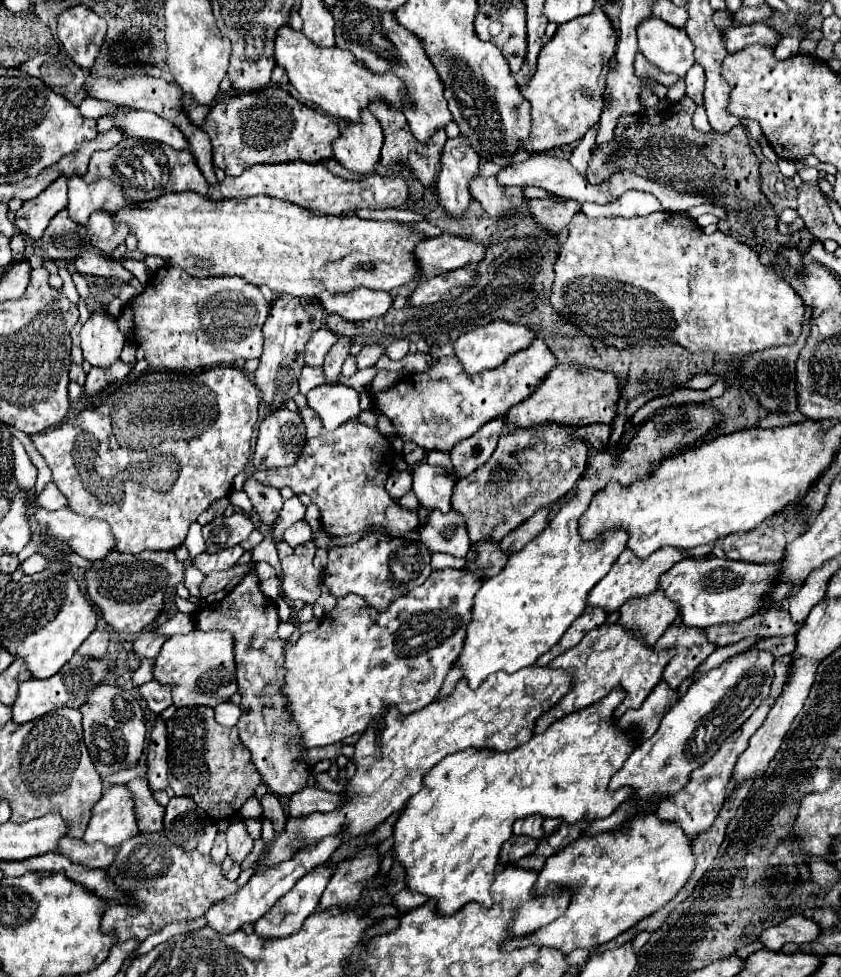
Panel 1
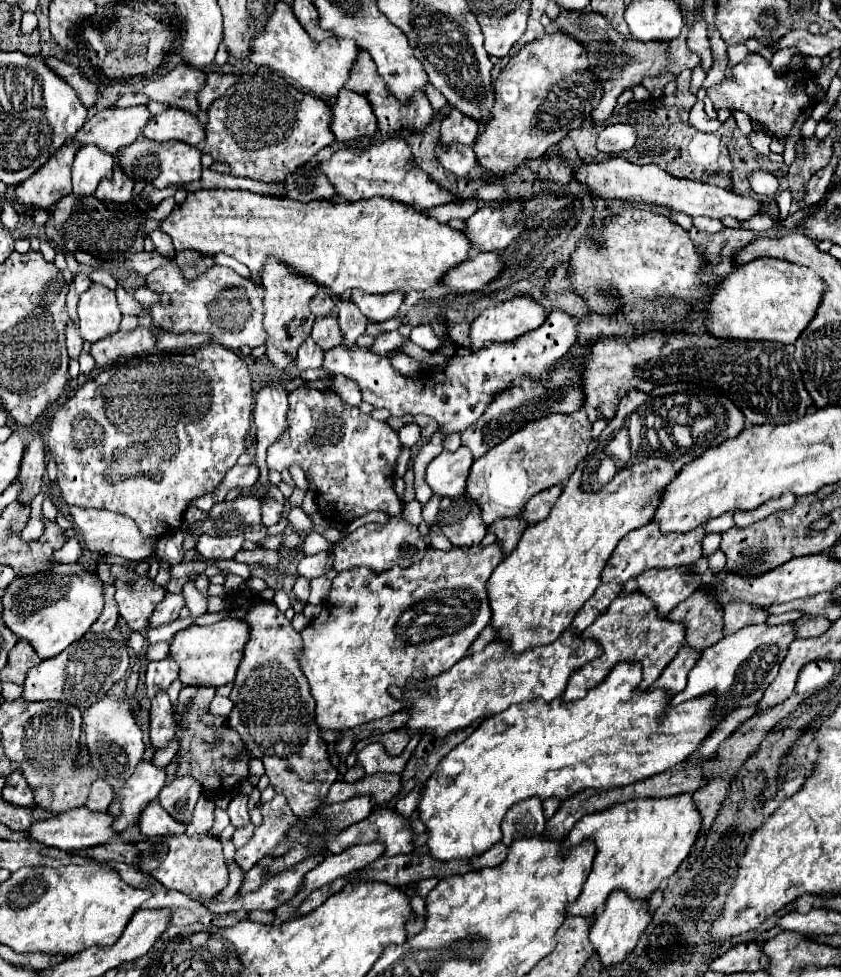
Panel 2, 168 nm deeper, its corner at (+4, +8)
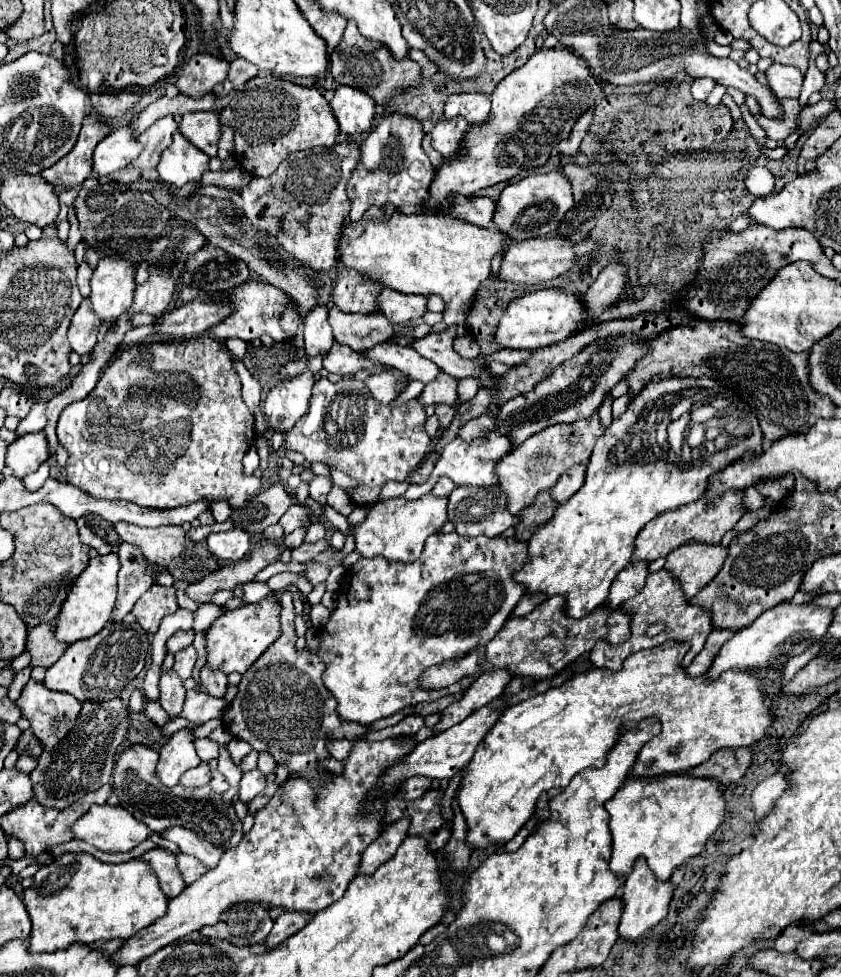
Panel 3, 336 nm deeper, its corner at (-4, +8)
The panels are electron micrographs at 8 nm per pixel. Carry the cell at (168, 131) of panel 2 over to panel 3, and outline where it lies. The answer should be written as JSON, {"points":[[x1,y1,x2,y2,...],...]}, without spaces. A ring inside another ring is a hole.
{"points":[[185,113,179,131,203,153,217,157,217,143,221,139,221,123,217,113]]}

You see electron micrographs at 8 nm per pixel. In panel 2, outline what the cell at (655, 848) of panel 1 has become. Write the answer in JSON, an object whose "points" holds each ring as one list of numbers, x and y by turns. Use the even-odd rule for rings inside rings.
{"points":[[673,795,673,797,661,797,661,799,637,799,637,801,627,801,627,803,617,803,611,805,609,809,593,815,585,815,577,825,569,831,569,835,563,841,563,851,581,845,587,839,595,841,597,855,593,861,591,877,587,879,581,897,565,907,567,915,575,917,595,917,595,913,605,905,607,897,613,891,625,891,631,899,635,901,647,901,661,885,663,879,669,879,681,865,681,861,691,853,691,847,697,839,701,827,701,815,697,813,691,795]]}

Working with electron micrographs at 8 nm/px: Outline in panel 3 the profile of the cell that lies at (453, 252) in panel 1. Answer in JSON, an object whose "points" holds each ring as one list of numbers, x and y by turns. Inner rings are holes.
{"points":[[561,167,551,173,529,175,519,183,511,183,503,189,501,199,497,201,495,227,507,233,513,241,525,241,531,237,553,235,565,213,573,207,573,193,569,179,561,173]]}

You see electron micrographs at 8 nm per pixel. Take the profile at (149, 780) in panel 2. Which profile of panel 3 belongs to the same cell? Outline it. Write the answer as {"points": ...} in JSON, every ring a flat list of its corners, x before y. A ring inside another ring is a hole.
{"points":[[179,729,171,735,171,739,161,749,161,759,157,765,157,775,163,785,175,787,181,775,193,767,197,767,201,759,195,753,195,735,191,729]]}

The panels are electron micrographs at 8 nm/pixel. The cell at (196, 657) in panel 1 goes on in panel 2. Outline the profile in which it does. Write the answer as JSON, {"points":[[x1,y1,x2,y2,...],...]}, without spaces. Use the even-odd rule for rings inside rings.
{"points":[[223,619,209,627,191,625,181,633,175,633,169,641,169,659,179,665,179,681,185,687,221,687,233,683,235,671,243,657,243,647,249,637,249,627,245,621,239,619]]}

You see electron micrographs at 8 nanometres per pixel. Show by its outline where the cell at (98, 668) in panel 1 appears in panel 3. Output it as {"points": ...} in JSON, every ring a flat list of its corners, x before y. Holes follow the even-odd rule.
{"points":[[107,623,105,629,101,629,101,633,89,637,89,641,77,641,77,645,69,645,67,651,61,655,61,659,47,669,47,675,45,675,45,685,53,691,65,691,65,693,71,693,77,697,77,701,109,701,113,697,117,697,127,683,131,683,139,673,141,669,145,667,145,661,147,661,147,655,149,655,149,633,145,633,145,629,141,629,141,625,125,625,125,623,119,623,119,625,111,625]]}

